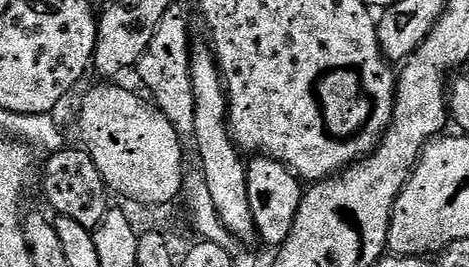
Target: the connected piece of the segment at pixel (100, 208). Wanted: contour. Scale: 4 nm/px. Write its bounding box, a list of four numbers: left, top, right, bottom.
[42,147,112,231]

